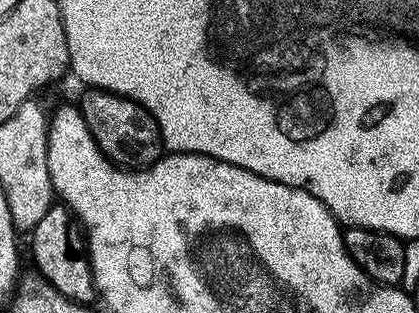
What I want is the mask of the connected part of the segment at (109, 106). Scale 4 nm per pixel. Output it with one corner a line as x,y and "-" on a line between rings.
93,88
85,91
80,109
92,136
98,142
102,153
119,168
131,172
149,170
161,162
164,157
162,133
154,117
143,106
121,98
118,94
109,94
107,90

